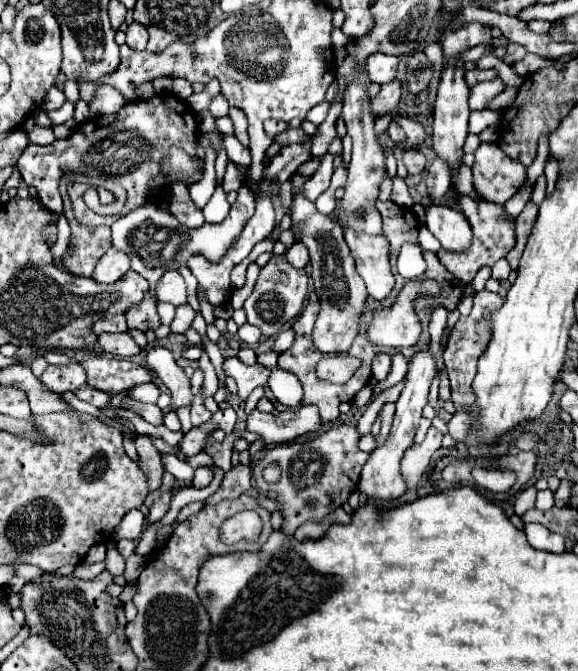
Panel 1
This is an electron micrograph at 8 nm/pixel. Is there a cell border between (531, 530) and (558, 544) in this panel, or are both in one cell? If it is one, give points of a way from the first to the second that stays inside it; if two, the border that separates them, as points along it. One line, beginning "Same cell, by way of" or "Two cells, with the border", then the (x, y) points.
Same cell, by way of (539, 537)

